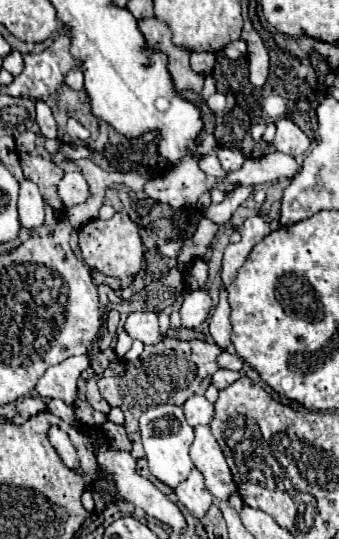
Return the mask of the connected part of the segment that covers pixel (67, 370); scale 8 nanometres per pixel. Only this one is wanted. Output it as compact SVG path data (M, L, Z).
M70 356L64 362L50 366L38 380L36 390L42 398L58 398L68 406L74 406L78 394L78 378L82 370L90 366L88 356Z

